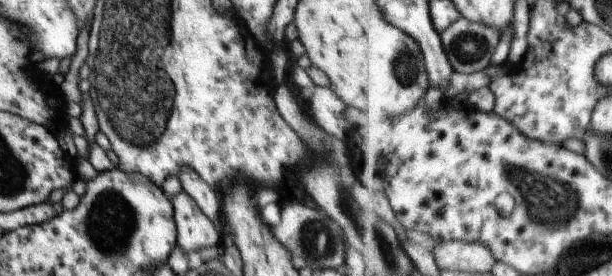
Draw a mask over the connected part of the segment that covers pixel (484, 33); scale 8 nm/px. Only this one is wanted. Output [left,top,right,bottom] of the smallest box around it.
[441,17,502,75]

